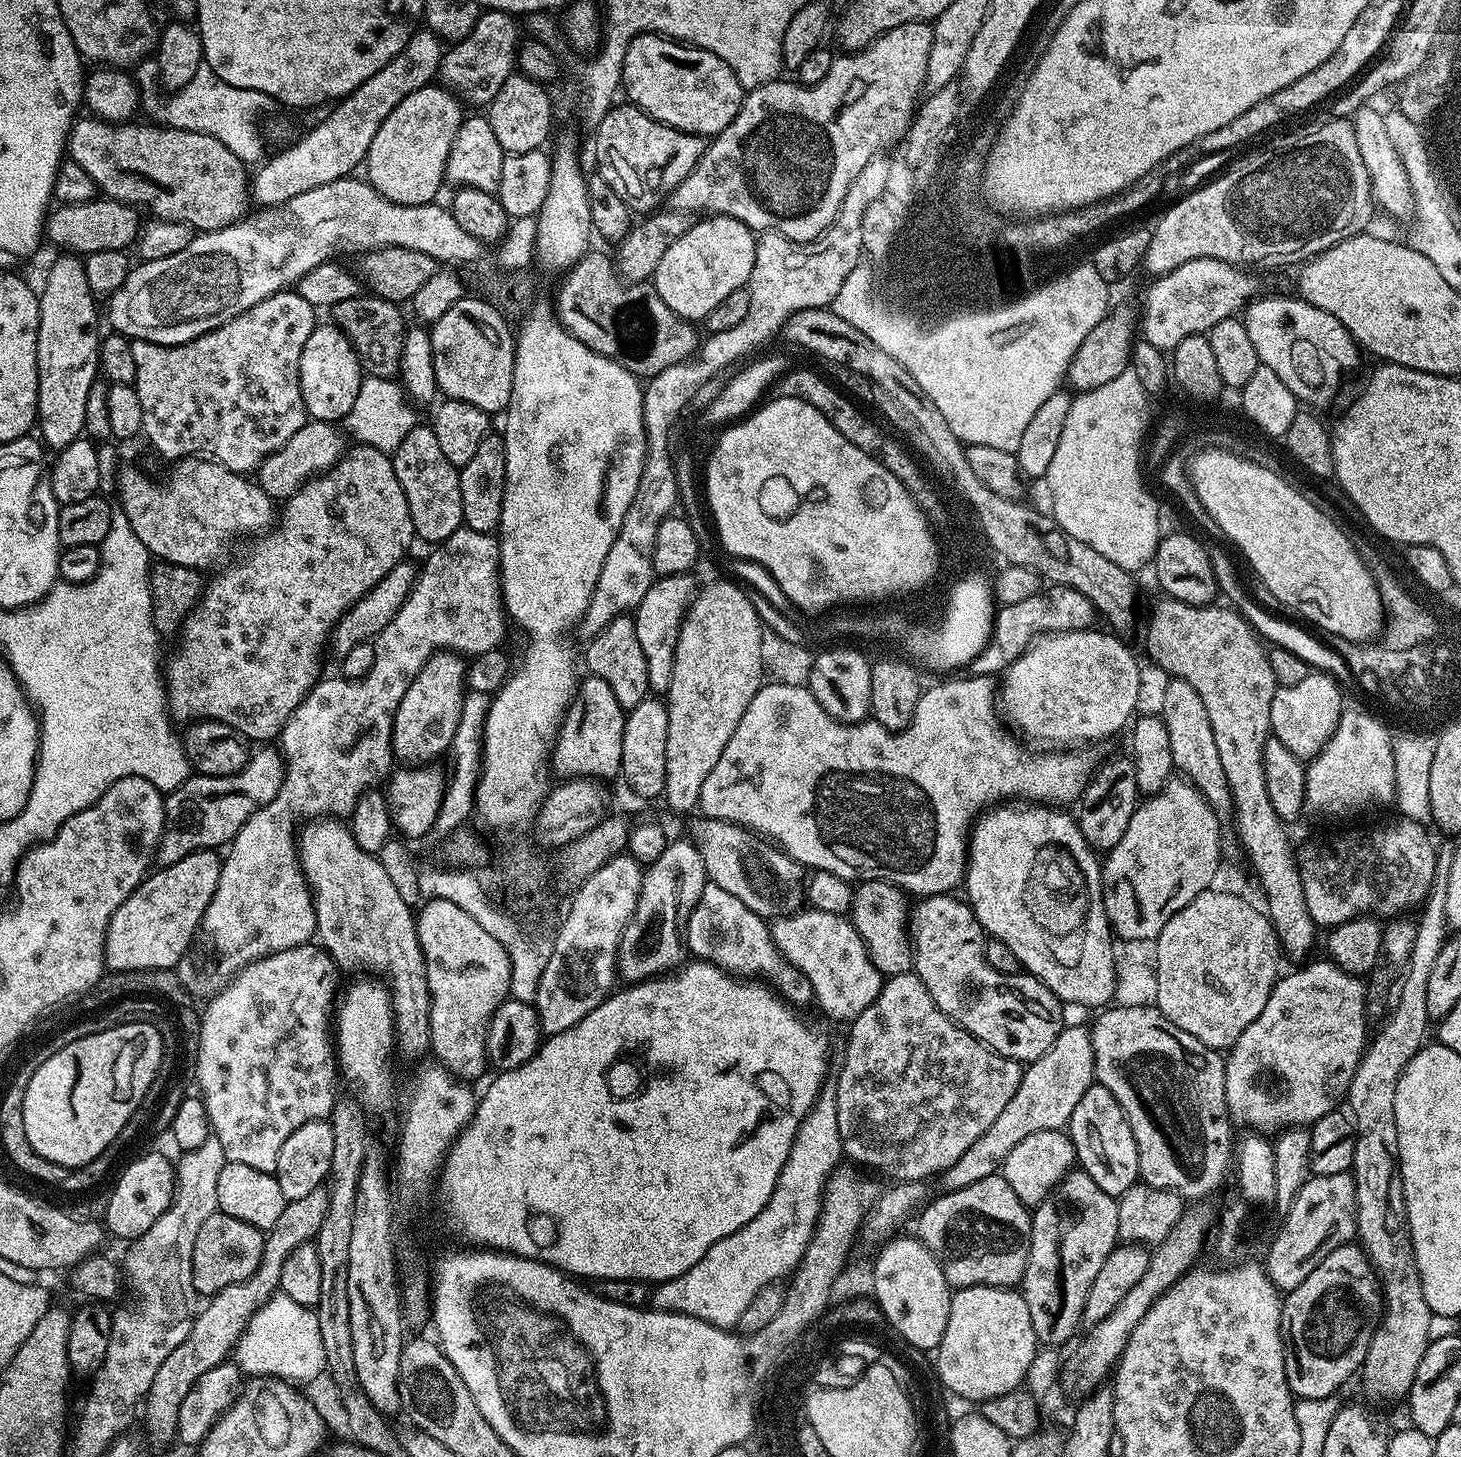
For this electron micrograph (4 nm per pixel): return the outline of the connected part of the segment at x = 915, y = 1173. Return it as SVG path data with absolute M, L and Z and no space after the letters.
M915 971L887 977L878 998L874 998L874 1002L870 1006L866 1006L866 1010L862 1010L862 1014L858 1014L856 1020L851 1021L849 1028L852 1029L848 1032L848 1050L844 1054L844 1065L840 1068L840 1077L835 1077L834 1080L836 1105L838 1106L838 1134L842 1138L844 1156L865 1169L873 1168L873 1170L868 1169L873 1173L885 1172L886 1175L893 1176L891 1178L893 1181L927 1181L928 1176L934 1175L935 1172L937 1174L947 1172L954 1166L954 1162L958 1162L962 1158L962 1154L966 1154L966 1150L970 1150L970 1146L974 1146L974 1142L978 1142L978 1138L982 1138L982 1134L986 1134L986 1130L990 1130L990 1122L994 1122L994 1118L998 1118L998 1114L1002 1114L1002 1110L1006 1110L1006 1102L1010 1102L1010 1098L1014 1098L1020 1085L1021 1061L1011 1060L998 1054L994 1049L985 1046L974 1034L970 1034L965 1028L955 1024L938 1007L934 998L930 998L922 978L918 978Z

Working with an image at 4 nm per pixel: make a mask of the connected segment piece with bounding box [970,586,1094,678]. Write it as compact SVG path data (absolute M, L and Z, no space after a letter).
M1052 586L1035 596L1026 598L1026 602L1005 604L995 613L992 636L970 665L971 675L999 677L1026 649L1033 640L1050 632L1082 632L1093 627L1094 609L1078 590Z

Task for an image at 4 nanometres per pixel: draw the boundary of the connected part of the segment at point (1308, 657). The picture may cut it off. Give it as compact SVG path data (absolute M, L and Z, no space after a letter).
M1215 552L1211 553L1212 558L1212 569L1216 575L1216 583L1218 585L1219 591L1224 592L1233 600L1231 603L1235 605L1238 609L1241 616L1256 629L1257 633L1269 645L1275 646L1277 648L1285 648L1290 650L1290 654L1298 654L1298 658L1302 658L1302 662L1308 664L1309 669L1318 671L1318 672L1327 672L1333 680L1337 682L1344 682L1344 679L1349 679L1349 671L1347 663L1340 657L1339 653L1335 651L1331 646L1325 643L1324 640L1320 641L1319 635L1311 636L1307 632L1309 629L1307 627L1299 628L1296 624L1291 624L1288 620L1279 620L1272 612L1267 612L1260 604L1255 604L1250 597L1244 593L1244 588L1240 585L1240 580L1236 577L1236 568L1232 565L1232 560L1224 552Z

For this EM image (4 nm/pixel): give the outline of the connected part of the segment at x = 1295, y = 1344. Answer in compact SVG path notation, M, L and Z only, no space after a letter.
M1359 1243L1338 1246L1306 1277L1306 1282L1282 1300L1282 1322L1288 1369L1286 1382L1293 1397L1336 1396L1339 1388L1361 1371L1380 1317L1384 1315L1384 1290L1372 1261Z

